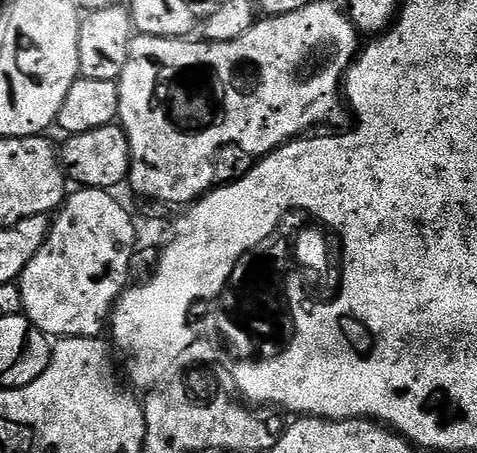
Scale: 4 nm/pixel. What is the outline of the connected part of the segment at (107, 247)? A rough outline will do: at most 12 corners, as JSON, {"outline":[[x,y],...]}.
{"outline":[[80,187],[18,278],[52,339],[100,337],[129,284],[136,225]]}

